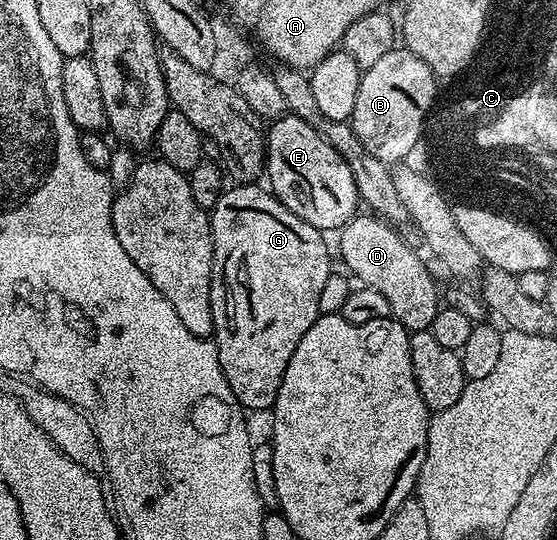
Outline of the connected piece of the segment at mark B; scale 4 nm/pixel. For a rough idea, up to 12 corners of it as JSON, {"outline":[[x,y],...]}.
{"outline":[[396,47],[360,76],[349,124],[393,163],[420,144],[431,73]]}

